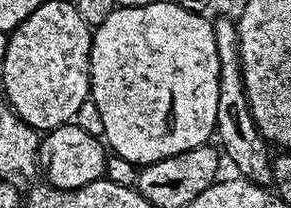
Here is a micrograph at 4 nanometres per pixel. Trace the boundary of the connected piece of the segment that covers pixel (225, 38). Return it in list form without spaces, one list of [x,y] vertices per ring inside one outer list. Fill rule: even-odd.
[[[230,18],[214,19],[216,53],[219,56],[219,109],[216,111],[217,127],[215,134],[224,157],[233,162],[236,172],[242,179],[247,179],[261,187],[270,187],[273,183],[273,156],[270,147],[255,126],[251,118],[250,104],[247,102],[245,83],[242,78],[241,59],[238,54],[238,32],[236,23]]]

